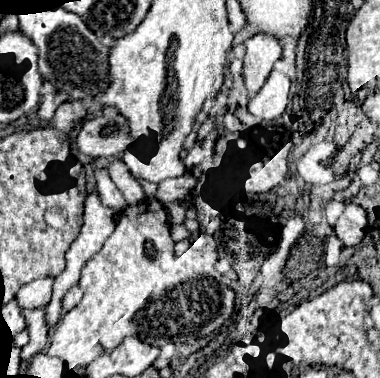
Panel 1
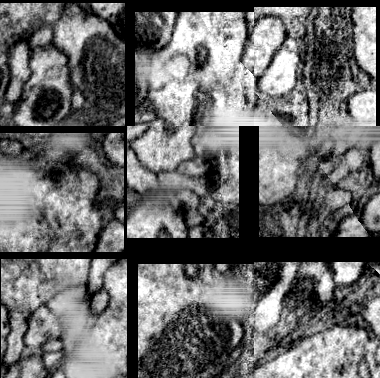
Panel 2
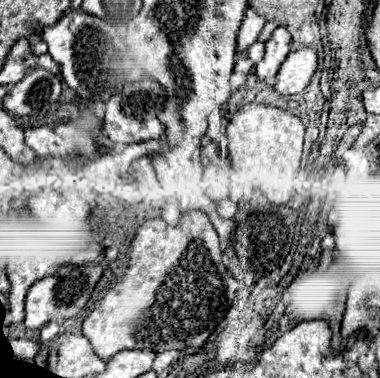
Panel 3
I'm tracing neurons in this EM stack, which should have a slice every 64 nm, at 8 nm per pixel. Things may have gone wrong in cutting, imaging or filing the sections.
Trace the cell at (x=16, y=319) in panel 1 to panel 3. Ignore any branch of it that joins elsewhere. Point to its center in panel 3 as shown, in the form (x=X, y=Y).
(x=62, y=296)

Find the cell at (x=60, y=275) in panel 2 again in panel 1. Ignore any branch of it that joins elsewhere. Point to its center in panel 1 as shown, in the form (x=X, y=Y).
(x=22, y=226)

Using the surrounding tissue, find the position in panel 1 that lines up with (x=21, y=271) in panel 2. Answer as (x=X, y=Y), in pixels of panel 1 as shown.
(x=3, y=255)

